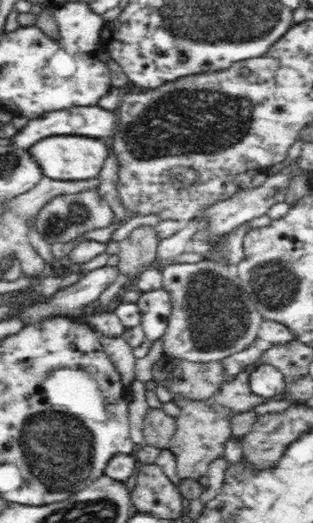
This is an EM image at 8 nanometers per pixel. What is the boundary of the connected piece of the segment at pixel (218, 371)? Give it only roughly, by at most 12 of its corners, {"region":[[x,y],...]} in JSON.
{"region":[[166,352],[153,381],[172,394],[206,400],[232,378],[222,360],[196,362]]}

